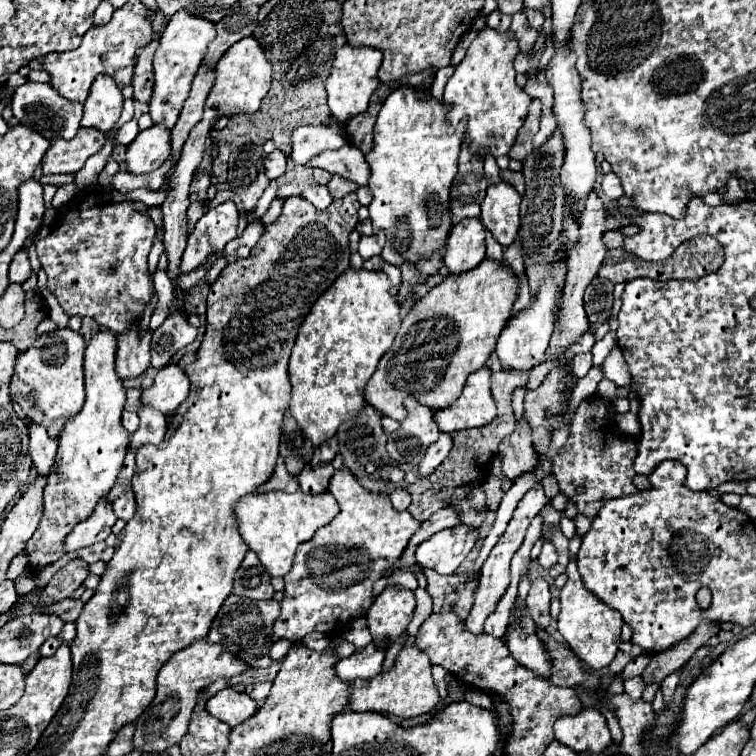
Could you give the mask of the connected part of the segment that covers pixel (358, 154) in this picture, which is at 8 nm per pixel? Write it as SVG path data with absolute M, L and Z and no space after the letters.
M346 143L344 147L334 151L322 151L318 157L312 157L308 161L308 167L326 169L328 173L350 179L356 185L366 185L370 177L370 165L366 163L364 153L352 143Z

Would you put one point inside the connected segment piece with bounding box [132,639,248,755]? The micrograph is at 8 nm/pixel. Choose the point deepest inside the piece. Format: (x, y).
(164, 722)

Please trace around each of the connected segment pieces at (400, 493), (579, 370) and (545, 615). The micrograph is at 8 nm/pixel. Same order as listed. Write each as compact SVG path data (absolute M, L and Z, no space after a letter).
M396 487L390 493L390 501L392 501L392 505L394 505L396 511L404 511L410 505L410 493L406 489L402 489L402 487Z
M582 353L582 355L576 355L574 359L572 359L572 373L580 379L580 377L584 377L588 371L590 371L590 367L592 367L592 353Z
M536 579L526 597L526 609L534 619L538 629L546 629L550 625L550 585L542 579Z

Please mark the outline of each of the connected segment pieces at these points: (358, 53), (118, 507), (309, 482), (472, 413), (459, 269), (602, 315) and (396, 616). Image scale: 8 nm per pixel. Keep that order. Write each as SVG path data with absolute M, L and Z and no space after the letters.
M344 45L336 53L332 73L330 73L328 81L326 81L326 91L328 91L328 107L330 107L330 113L340 123L346 123L354 115L358 115L358 113L362 113L362 111L368 109L368 101L370 101L372 93L380 85L380 79L376 75L380 63L382 63L382 53L378 53L378 49L372 49L372 47Z
M126 491L122 497L118 497L118 499L112 503L112 509L114 509L114 515L116 515L118 519L130 521L130 519L134 517L134 509L136 509L134 493L132 493L132 491Z
M318 463L314 467L302 469L302 473L298 475L298 483L304 493L316 495L316 493L324 493L328 489L332 475L334 475L332 463Z
M488 367L474 371L468 377L464 391L456 399L456 403L448 409L434 411L434 421L444 433L454 433L468 427L482 427L496 417L496 403L490 391L490 377L492 371Z
M462 219L452 227L444 255L444 265L450 273L458 275L478 267L484 255L484 225L480 223L480 219Z
M594 277L584 293L584 307L590 323L604 323L610 317L612 309L612 291L614 283L602 277Z
M386 587L366 613L374 645L388 651L404 633L414 615L414 593L404 587Z

